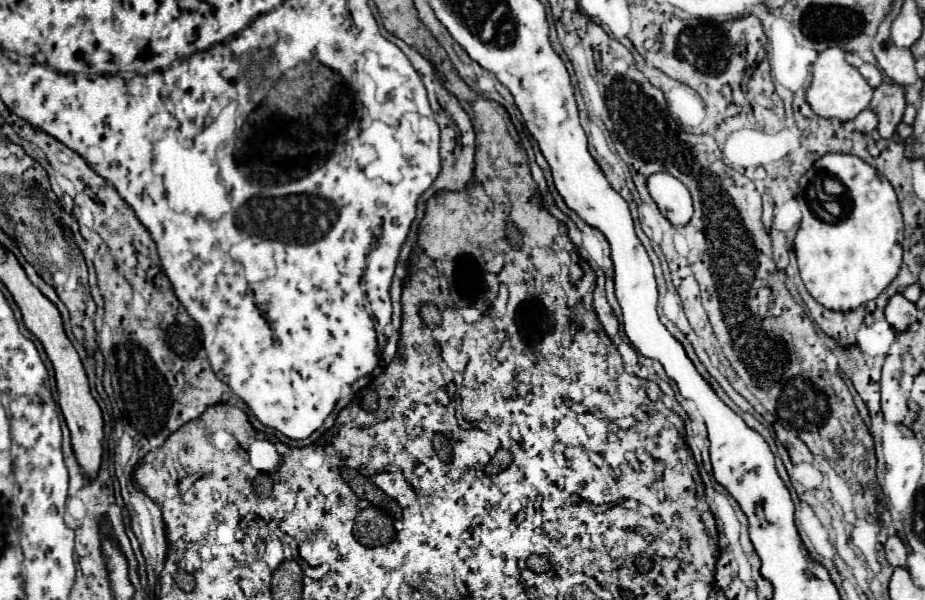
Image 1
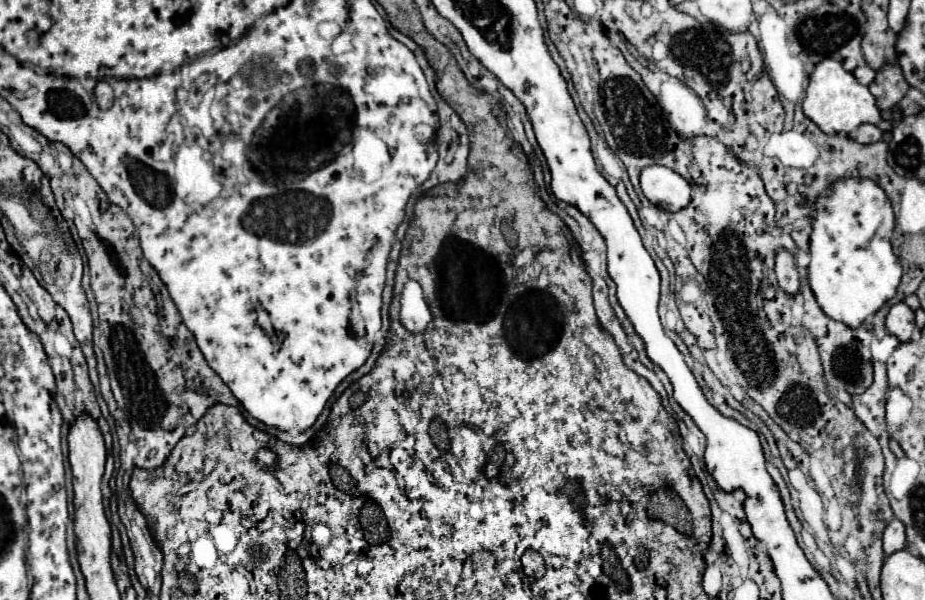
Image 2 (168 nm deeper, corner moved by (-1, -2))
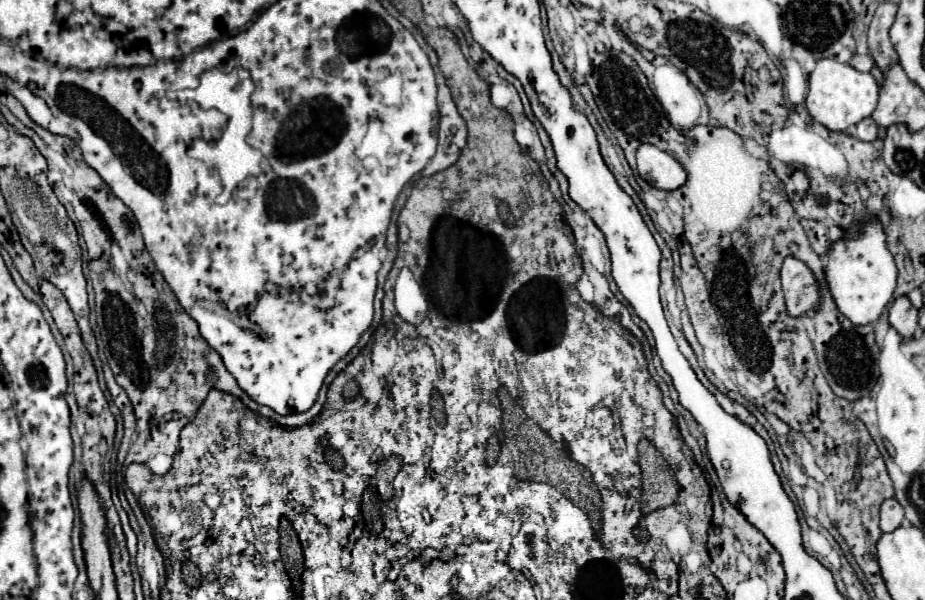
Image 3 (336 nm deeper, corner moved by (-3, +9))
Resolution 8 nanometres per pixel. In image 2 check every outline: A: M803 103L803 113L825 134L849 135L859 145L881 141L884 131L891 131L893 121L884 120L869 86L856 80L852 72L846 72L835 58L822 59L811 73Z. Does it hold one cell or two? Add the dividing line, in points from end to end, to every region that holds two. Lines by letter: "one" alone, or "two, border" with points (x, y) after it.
A: two, border (883, 131), (874, 123), (867, 122), (861, 123), (849, 135)

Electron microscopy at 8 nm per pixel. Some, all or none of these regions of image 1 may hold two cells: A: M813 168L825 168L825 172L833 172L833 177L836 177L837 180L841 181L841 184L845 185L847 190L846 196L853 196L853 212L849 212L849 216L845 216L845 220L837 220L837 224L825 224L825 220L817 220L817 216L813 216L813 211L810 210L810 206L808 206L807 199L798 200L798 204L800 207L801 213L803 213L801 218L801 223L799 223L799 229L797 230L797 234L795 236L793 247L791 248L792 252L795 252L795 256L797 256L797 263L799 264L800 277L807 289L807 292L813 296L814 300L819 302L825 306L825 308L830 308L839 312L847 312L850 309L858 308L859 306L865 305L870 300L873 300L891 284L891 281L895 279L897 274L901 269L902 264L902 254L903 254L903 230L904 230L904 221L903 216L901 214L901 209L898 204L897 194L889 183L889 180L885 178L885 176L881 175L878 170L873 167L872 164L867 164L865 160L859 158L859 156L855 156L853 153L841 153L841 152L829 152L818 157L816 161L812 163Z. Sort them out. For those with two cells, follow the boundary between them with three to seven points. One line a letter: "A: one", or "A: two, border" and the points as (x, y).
A: one

